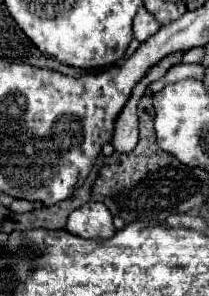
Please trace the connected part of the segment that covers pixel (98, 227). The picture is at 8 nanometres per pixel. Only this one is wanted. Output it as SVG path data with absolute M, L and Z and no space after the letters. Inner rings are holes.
M87 202L75 212L71 212L67 220L67 232L81 238L107 240L115 234L113 216L103 202Z

